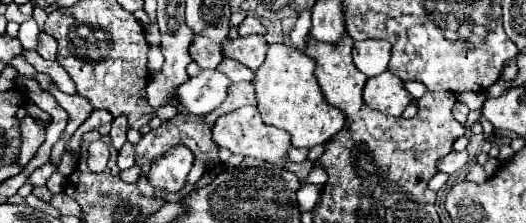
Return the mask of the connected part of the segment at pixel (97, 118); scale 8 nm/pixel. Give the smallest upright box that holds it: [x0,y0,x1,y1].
[78,110,114,134]

